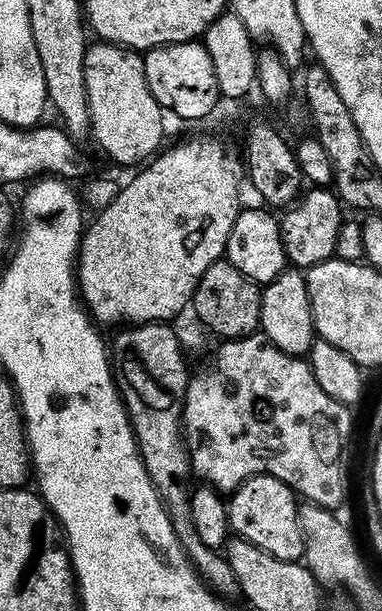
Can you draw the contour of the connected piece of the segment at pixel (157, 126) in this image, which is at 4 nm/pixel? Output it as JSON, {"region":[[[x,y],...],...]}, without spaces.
{"region":[[[96,40],[84,51],[84,75],[86,76],[86,100],[88,101],[88,120],[90,123],[90,138],[93,138],[114,161],[120,166],[132,166],[135,162],[143,163],[145,160],[151,159],[153,155],[161,149],[160,141],[164,138],[164,122],[160,119],[162,115],[162,107],[154,100],[154,96],[150,92],[150,88],[146,84],[146,72],[144,71],[144,59],[135,50],[128,49],[127,46],[117,46],[114,42],[106,42]]]}

